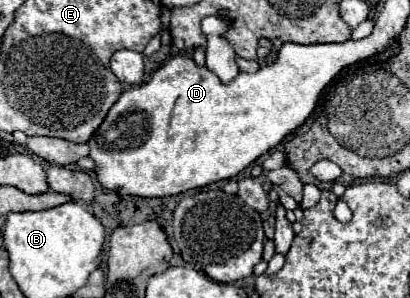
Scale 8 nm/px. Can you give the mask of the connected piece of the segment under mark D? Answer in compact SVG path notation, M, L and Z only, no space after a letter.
M352 39L328 45L286 43L272 65L260 67L260 71L252 75L240 73L232 83L224 85L206 67L196 67L192 57L176 55L168 59L148 83L126 89L108 111L104 123L90 137L88 157L96 163L96 179L110 191L138 197L178 195L188 189L232 179L262 153L276 147L288 133L298 129L314 111L322 89L340 69L352 63L356 63L356 41Z

